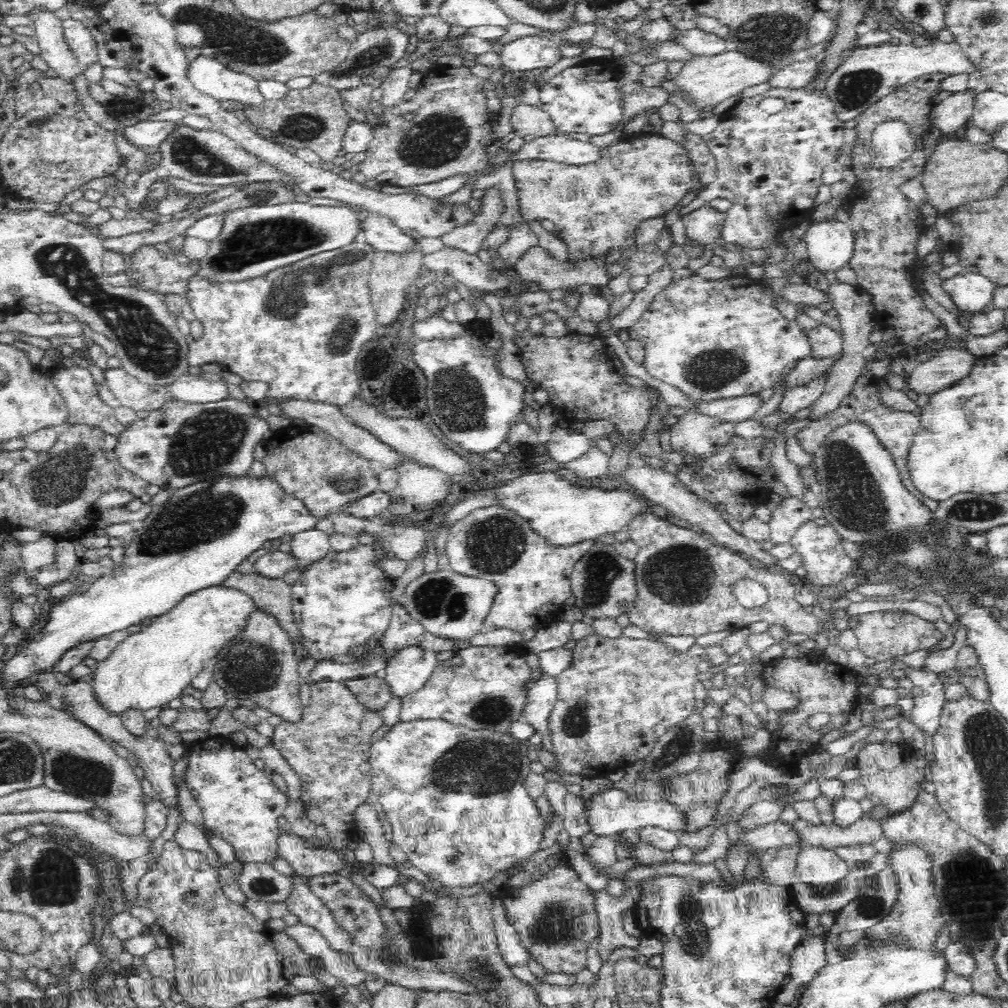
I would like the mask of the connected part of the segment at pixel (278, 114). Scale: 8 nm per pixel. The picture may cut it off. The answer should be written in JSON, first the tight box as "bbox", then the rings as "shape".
{"bbox":[244,82,352,162],"shape":[[[313,82],[303,89],[290,89],[284,100],[264,100],[262,110],[244,108],[244,114],[254,128],[268,128],[273,141],[289,150],[311,148],[324,162],[332,162],[341,150],[344,135],[352,118],[344,108],[341,92],[334,87]]]}

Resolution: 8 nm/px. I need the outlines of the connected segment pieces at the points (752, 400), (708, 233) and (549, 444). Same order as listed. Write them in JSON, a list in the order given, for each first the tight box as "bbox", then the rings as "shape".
[{"bbox":[694,394,764,425],"shape":[[[755,394],[740,396],[738,398],[726,398],[726,400],[718,400],[710,402],[710,404],[707,404],[707,402],[699,401],[695,401],[694,403],[698,405],[698,412],[712,416],[716,419],[720,419],[724,422],[732,422],[735,425],[736,423],[742,422],[744,420],[752,419],[758,410],[762,410],[764,400],[762,400],[758,394]]]},{"bbox":[683,205,725,246],"shape":[[[708,205],[694,210],[683,219],[687,242],[701,246],[715,243],[725,226],[725,214]]]},{"bbox":[544,427,591,464],"shape":[[[554,427],[549,434],[544,437],[550,460],[558,464],[566,464],[572,460],[578,460],[586,454],[591,447],[590,440],[583,434],[571,428]]]}]

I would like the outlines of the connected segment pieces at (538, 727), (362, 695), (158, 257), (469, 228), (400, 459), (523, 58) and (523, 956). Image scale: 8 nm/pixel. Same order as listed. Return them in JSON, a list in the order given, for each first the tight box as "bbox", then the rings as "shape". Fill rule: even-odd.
[{"bbox":[522,674,557,734],"shape":[[[543,674],[534,686],[527,690],[526,702],[522,708],[522,720],[534,731],[548,734],[548,720],[557,700],[556,679]]]},{"bbox":[342,675,394,713],"shape":[[[375,675],[344,680],[342,685],[356,697],[356,701],[364,709],[374,713],[381,713],[394,698],[386,680]]]},{"bbox":[128,246,199,297],"shape":[[[155,246],[139,248],[129,257],[128,276],[142,290],[186,297],[188,282],[198,272],[199,262],[178,263],[170,254],[161,254]]]},{"bbox":[442,189,504,255],"shape":[[[492,189],[485,191],[480,203],[482,208],[474,221],[442,238],[445,246],[454,248],[464,255],[477,255],[482,249],[482,243],[487,236],[501,224],[504,203],[498,197],[498,192]]]},{"bbox":[280,400,409,469],"shape":[[[288,400],[288,402],[280,402],[280,410],[293,419],[305,421],[308,427],[311,425],[319,426],[328,435],[332,435],[340,439],[346,447],[356,451],[362,458],[370,459],[374,462],[381,462],[384,469],[395,469],[402,466],[404,462],[408,462],[409,458],[396,452],[391,446],[383,443],[374,433],[368,432],[365,428],[355,425],[345,416],[339,413],[339,407],[334,404],[310,402],[302,400]]]},{"bbox":[499,36,563,73],"shape":[[[524,36],[504,44],[499,50],[508,73],[516,70],[548,68],[563,58],[556,40],[543,36]]]},{"bbox":[493,898,530,965],"shape":[[[495,898],[493,901],[494,928],[499,952],[504,962],[508,965],[526,965],[530,955],[528,955],[524,946],[520,944],[514,926],[509,924],[502,900]]]}]

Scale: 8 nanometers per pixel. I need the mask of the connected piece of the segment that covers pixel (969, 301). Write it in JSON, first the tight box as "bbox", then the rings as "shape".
{"bbox":[942,271,997,312],"shape":[[[963,271],[952,278],[942,280],[942,288],[950,294],[962,312],[982,312],[990,304],[994,289],[997,287],[982,274]]]}

